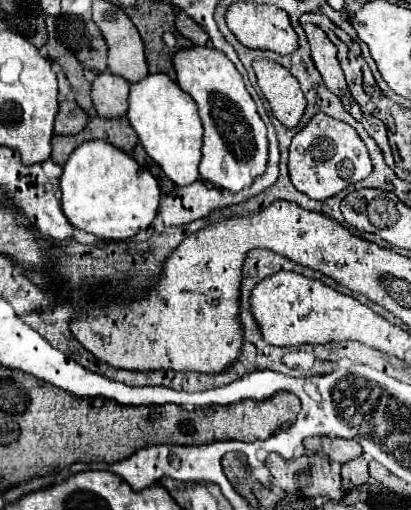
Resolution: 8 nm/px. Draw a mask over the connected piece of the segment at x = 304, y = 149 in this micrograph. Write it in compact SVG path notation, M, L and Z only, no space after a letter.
M316 114L292 138L288 154L288 172L292 184L312 200L326 200L350 184L366 178L372 172L366 144L358 132L346 122L334 120L326 114Z

